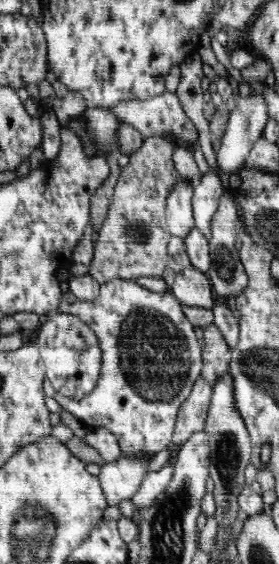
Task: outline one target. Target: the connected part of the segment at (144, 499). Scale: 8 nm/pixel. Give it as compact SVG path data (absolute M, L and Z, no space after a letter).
M174 446L171 450L169 461L161 468L161 470L158 472L149 472L149 474L143 478L139 491L130 498L131 503L138 506L136 508L137 511L144 510L147 512L155 498L159 497L159 494L165 492L165 488L169 486L171 478L173 478L175 462L177 462L180 448L181 447L179 446Z

